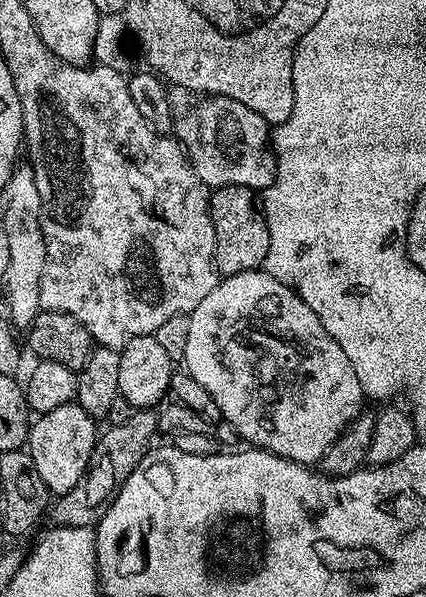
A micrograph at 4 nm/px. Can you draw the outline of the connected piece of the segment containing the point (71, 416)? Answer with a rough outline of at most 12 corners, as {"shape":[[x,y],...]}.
{"shape":[[77,402],[42,413],[26,451],[48,493],[87,473],[97,422]]}

